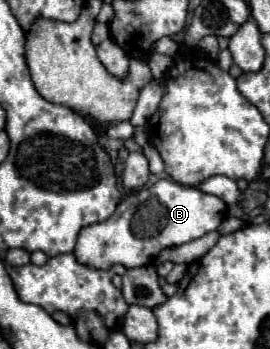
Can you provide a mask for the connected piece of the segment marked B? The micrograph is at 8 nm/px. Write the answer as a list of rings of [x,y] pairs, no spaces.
[[[158,180],[150,188],[130,192],[108,220],[98,222],[96,226],[86,226],[80,232],[74,254],[80,258],[80,262],[88,262],[88,266],[100,266],[102,270],[114,264],[140,268],[152,264],[164,248],[180,246],[218,230],[224,218],[226,204],[222,198],[182,186],[174,180]]]

